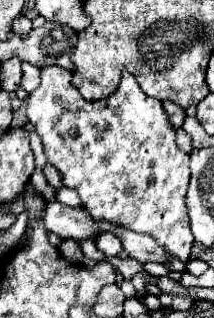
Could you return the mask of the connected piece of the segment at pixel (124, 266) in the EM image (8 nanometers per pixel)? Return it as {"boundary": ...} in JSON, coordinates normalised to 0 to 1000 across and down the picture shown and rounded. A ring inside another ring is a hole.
{"boundary":[[[491,805],[491,818],[509,830],[528,830],[584,874],[612,874],[612,868],[668,855],[668,843],[659,843],[659,830],[640,818],[556,818],[547,805]]]}

